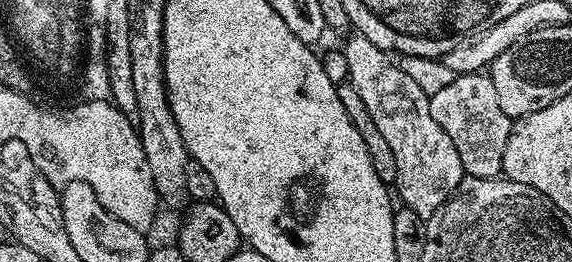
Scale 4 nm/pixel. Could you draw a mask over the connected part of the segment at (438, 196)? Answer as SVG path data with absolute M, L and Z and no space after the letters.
M359 35L348 39L342 45L348 64L348 81L354 91L358 91L362 103L366 103L370 119L374 119L374 127L378 127L390 151L394 151L398 166L395 192L398 197L400 192L403 208L414 210L419 217L430 218L448 202L464 180L466 174L462 159L458 159L458 151L454 143L450 143L450 135L446 135L446 131L438 127L434 115L430 115L426 91L417 87L414 79L408 78L406 71L402 71L402 67L385 50L370 43L370 39Z

